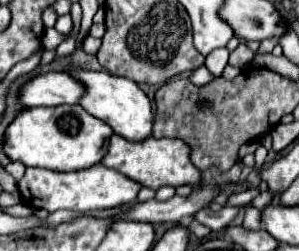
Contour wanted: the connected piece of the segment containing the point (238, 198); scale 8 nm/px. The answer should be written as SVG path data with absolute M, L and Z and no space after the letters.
M251 189L251 191L241 191L241 193L235 193L227 199L227 205L243 205L243 203L249 203L253 197L257 195L257 189Z

